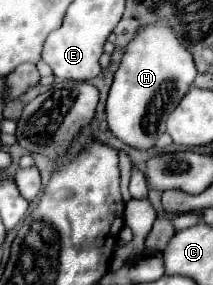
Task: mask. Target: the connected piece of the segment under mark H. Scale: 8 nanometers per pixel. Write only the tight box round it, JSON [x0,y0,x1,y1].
[106,25,196,151]

